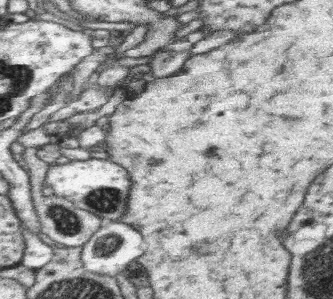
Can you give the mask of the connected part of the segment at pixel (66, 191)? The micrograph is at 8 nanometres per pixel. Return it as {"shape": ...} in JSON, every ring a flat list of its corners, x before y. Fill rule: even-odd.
{"shape":[[90,158,87,161,73,160,67,164,53,164,49,167,44,187,51,187,57,197,65,198,77,207,100,214,109,221,119,221,129,207,129,190,131,178,129,172,109,160]]}

